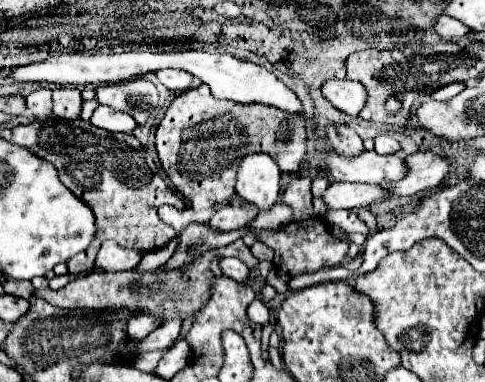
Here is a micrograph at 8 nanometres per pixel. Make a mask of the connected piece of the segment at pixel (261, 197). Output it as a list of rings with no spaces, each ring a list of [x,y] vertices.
[[[247,155],[237,169],[235,191],[257,209],[269,211],[279,197],[279,177],[281,171],[269,155]]]

